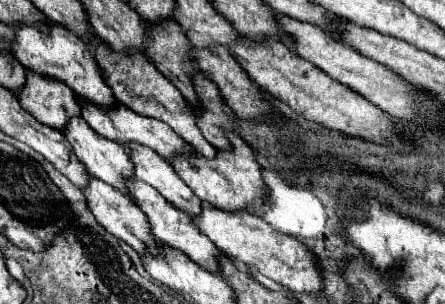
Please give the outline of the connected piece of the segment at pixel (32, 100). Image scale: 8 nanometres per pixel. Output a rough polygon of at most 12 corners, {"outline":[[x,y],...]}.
{"outline":[[26,73],[16,95],[40,123],[64,131],[80,117],[68,85]]}

